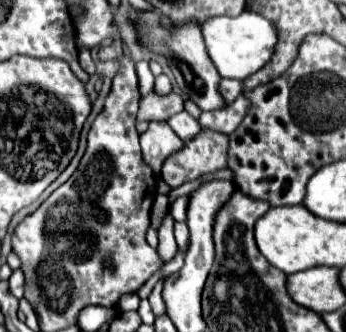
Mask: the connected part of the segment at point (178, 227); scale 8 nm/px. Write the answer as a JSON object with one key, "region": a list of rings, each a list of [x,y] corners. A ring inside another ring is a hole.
{"region":[[[175,222],[175,240],[179,244],[181,250],[187,250],[187,242],[189,242],[189,230],[185,226],[185,222]]]}

